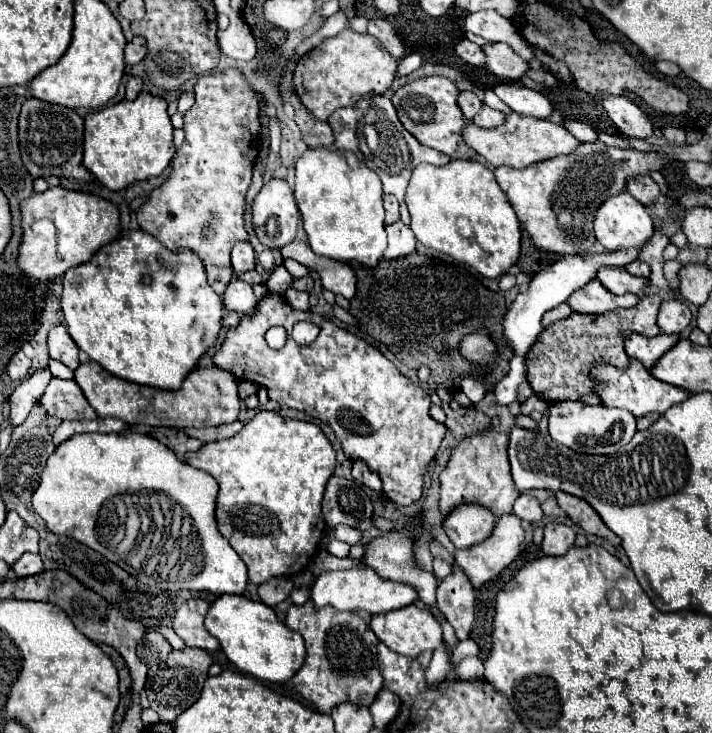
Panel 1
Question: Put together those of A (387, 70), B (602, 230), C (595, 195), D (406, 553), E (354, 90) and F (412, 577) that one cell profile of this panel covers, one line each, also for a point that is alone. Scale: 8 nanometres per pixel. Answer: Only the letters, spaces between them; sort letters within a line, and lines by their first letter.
A E
B
C
D F

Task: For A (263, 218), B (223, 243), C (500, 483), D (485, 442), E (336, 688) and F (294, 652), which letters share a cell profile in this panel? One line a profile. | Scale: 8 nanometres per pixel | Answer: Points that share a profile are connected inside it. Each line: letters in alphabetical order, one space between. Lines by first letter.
A
B
C D
E
F

